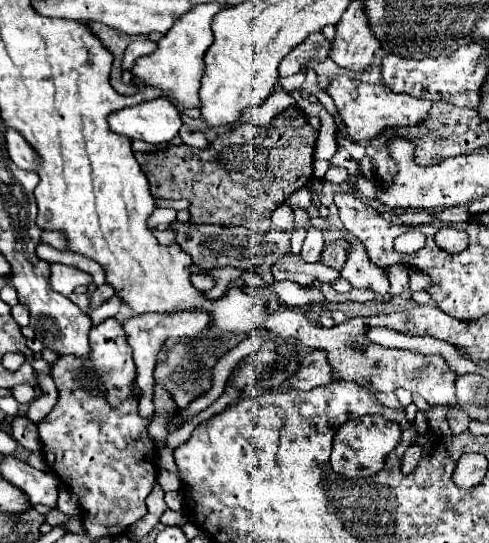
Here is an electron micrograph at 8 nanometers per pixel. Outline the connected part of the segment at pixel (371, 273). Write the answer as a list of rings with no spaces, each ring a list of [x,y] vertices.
[[[354,242],[350,248],[342,278],[348,280],[354,288],[366,288],[376,292],[380,298],[390,292],[390,282],[386,278],[386,272],[378,268],[374,262],[370,262],[364,246],[358,242]]]

